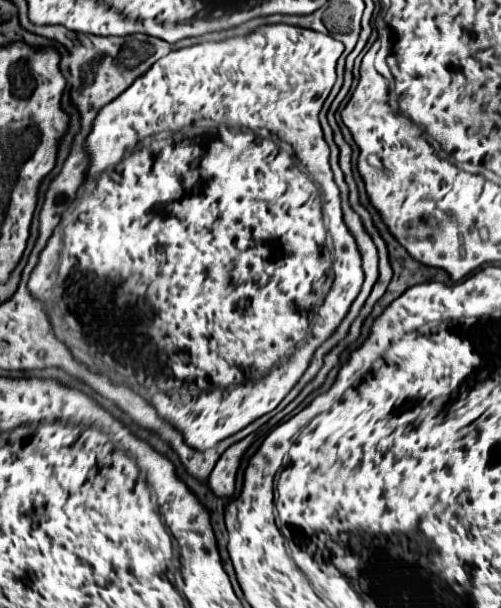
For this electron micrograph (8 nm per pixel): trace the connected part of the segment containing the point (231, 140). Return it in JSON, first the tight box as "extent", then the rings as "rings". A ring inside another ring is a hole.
{"extent":[28,24,364,450],"rings":[[[270,24],[270,26],[260,26],[260,28],[256,28],[254,32],[250,32],[250,34],[246,34],[246,36],[236,36],[236,38],[228,38],[228,40],[220,40],[220,42],[202,42],[202,44],[196,44],[196,46],[188,46],[188,48],[182,48],[182,50],[174,50],[174,52],[170,52],[168,56],[160,58],[160,60],[152,66],[152,70],[148,70],[148,74],[140,76],[120,98],[116,98],[116,102],[110,102],[108,106],[104,106],[104,110],[100,110],[100,114],[96,116],[94,128],[92,128],[90,136],[86,138],[86,152],[90,154],[90,160],[92,160],[90,176],[88,176],[88,180],[86,180],[86,184],[80,188],[78,198],[75,198],[74,202],[71,202],[68,210],[62,215],[60,223],[54,229],[52,236],[48,240],[48,248],[44,248],[44,252],[40,254],[40,262],[38,262],[36,270],[34,270],[32,276],[30,276],[30,282],[28,282],[30,292],[44,304],[46,310],[48,310],[48,316],[50,316],[50,320],[52,320],[52,326],[54,326],[56,336],[72,350],[74,358],[84,360],[84,364],[88,364],[90,368],[94,368],[94,372],[106,372],[106,374],[110,374],[112,378],[116,378],[118,382],[122,382],[122,384],[130,386],[132,390],[140,392],[140,396],[146,398],[146,400],[158,410],[158,414],[160,414],[162,418],[166,418],[170,424],[174,424],[174,426],[184,434],[186,444],[192,446],[192,448],[196,448],[196,450],[206,450],[206,448],[216,446],[220,440],[224,440],[224,438],[232,436],[234,432],[242,430],[242,428],[248,426],[252,420],[256,420],[256,418],[260,418],[262,414],[274,410],[274,408],[282,402],[282,398],[292,390],[292,386],[300,380],[300,376],[304,374],[304,370],[308,368],[308,362],[310,362],[310,358],[312,358],[316,346],[320,346],[320,344],[332,334],[332,330],[342,322],[342,318],[344,318],[344,316],[348,314],[348,310],[350,310],[350,304],[354,302],[356,294],[360,292],[360,286],[362,286],[362,280],[364,280],[364,272],[362,272],[362,266],[360,266],[360,252],[358,252],[358,248],[356,248],[356,240],[352,238],[350,230],[344,226],[344,220],[342,220],[340,191],[338,186],[334,184],[333,172],[330,170],[330,164],[328,164],[328,154],[330,154],[330,150],[328,150],[328,144],[324,136],[322,136],[322,128],[320,128],[320,122],[318,122],[318,112],[320,112],[324,100],[328,98],[328,94],[330,94],[334,82],[336,82],[336,60],[340,58],[342,52],[344,52],[344,46],[342,46],[338,40],[334,40],[332,36],[328,36],[328,34],[320,34],[320,32],[314,32],[314,30],[308,30],[308,28],[296,28],[296,26],[290,26],[290,24]],[[210,118],[212,118],[216,124],[224,124],[224,126],[210,126],[210,122],[212,122]],[[252,128],[266,128],[266,130],[274,132],[274,134],[278,136],[278,140],[276,140],[274,134],[268,134],[268,138],[262,136],[262,142],[256,142],[256,134],[252,132]],[[144,138],[152,138],[152,140],[150,140],[150,146],[146,146],[146,148],[142,146],[142,140],[144,140]],[[164,140],[170,140],[172,148],[162,150],[164,144],[168,144],[168,142],[164,142]]]}

